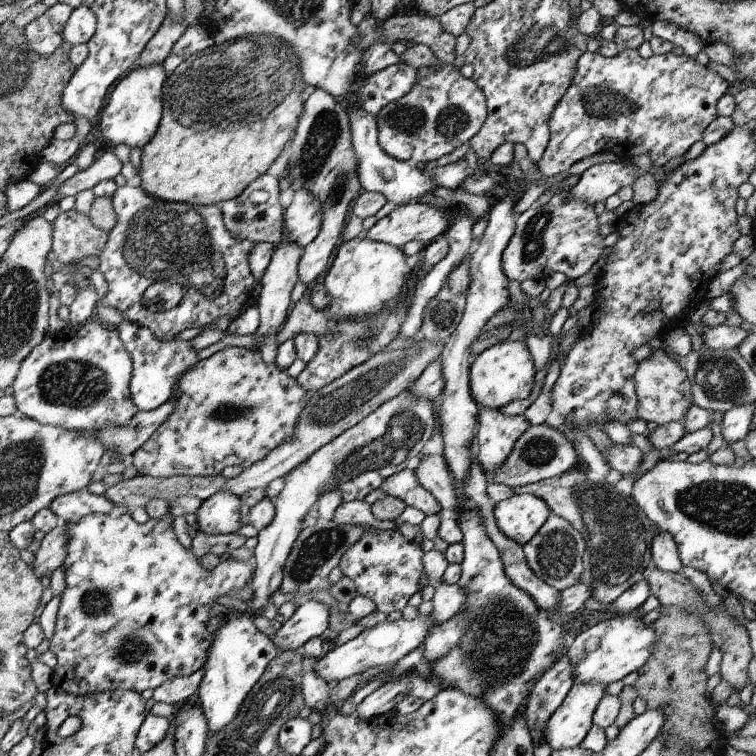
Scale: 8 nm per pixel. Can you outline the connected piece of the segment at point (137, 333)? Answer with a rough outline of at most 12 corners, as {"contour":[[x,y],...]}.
{"contour":[[126,318],[116,330],[134,359],[139,411],[174,398],[199,361],[188,341],[161,341]]}

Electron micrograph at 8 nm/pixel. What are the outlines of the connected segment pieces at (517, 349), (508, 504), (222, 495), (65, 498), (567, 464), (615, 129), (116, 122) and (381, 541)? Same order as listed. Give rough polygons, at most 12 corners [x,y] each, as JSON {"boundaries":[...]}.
{"boundaries":[[[522,340],[481,352],[469,368],[472,398],[500,409],[528,398],[532,356]],[[522,493],[497,502],[501,532],[524,546],[552,512]],[[218,491],[195,512],[198,531],[233,535],[240,497]],[[82,489],[56,497],[49,509],[62,522],[109,513],[104,495]],[[530,425],[488,482],[512,489],[576,467],[560,429]],[[586,50],[536,162],[597,152],[662,168],[729,85],[670,51]],[[163,63],[136,67],[96,122],[110,148],[148,145],[163,118]],[[372,526],[338,566],[376,610],[421,590],[424,552]]]}

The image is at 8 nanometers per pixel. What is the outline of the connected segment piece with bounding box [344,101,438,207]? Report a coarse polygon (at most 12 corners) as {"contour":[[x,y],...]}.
{"contour":[[344,104],[364,190],[398,207],[438,187],[429,167],[395,159],[377,118]]}

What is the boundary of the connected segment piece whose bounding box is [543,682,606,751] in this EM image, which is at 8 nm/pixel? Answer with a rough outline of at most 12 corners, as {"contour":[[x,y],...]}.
{"contour":[[574,683],[543,730],[551,750],[580,747],[606,686]]}

